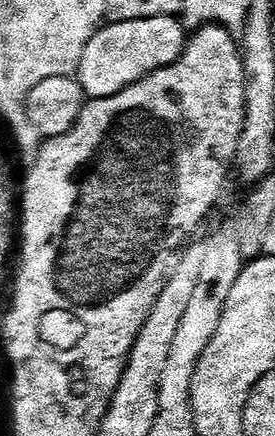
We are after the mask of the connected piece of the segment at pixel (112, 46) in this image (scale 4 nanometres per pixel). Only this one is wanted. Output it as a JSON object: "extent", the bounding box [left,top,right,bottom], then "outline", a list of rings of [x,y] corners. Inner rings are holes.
{"extent":[76,17,186,100],"outline":[[[176,17],[112,21],[101,26],[91,37],[83,51],[76,78],[85,96],[93,100],[109,98],[146,75],[174,64],[184,53],[185,44],[186,29]]]}

